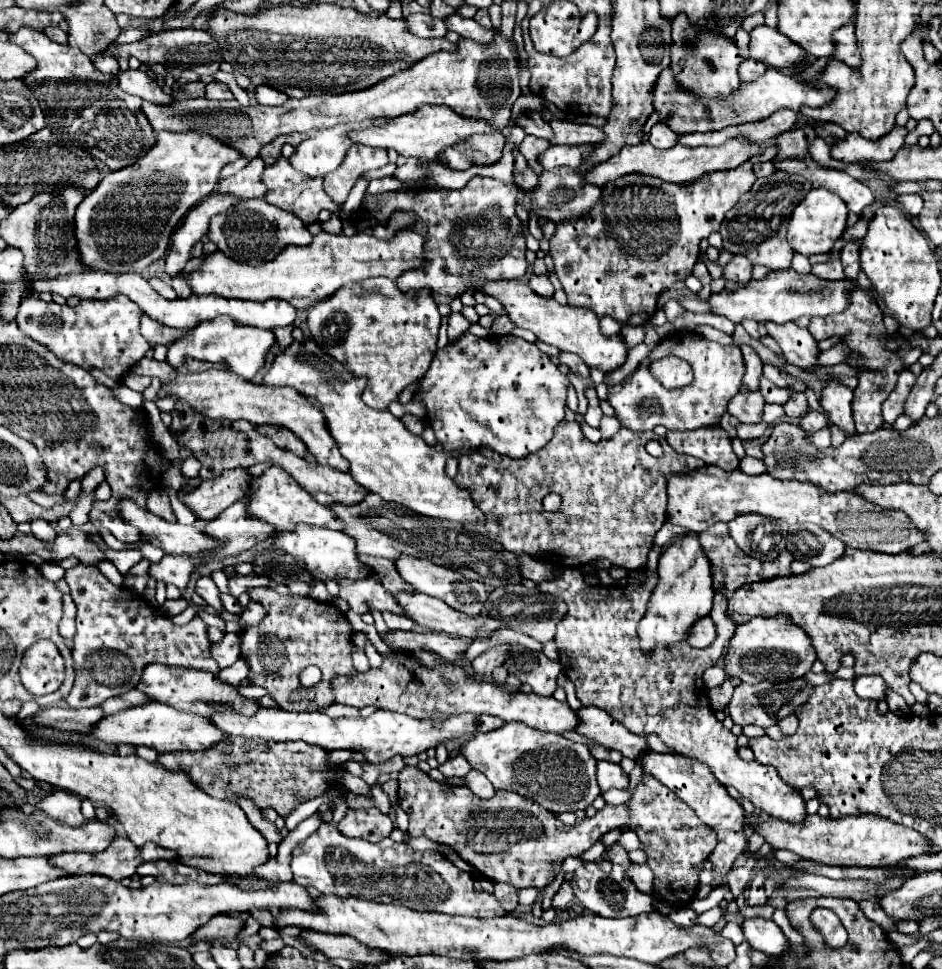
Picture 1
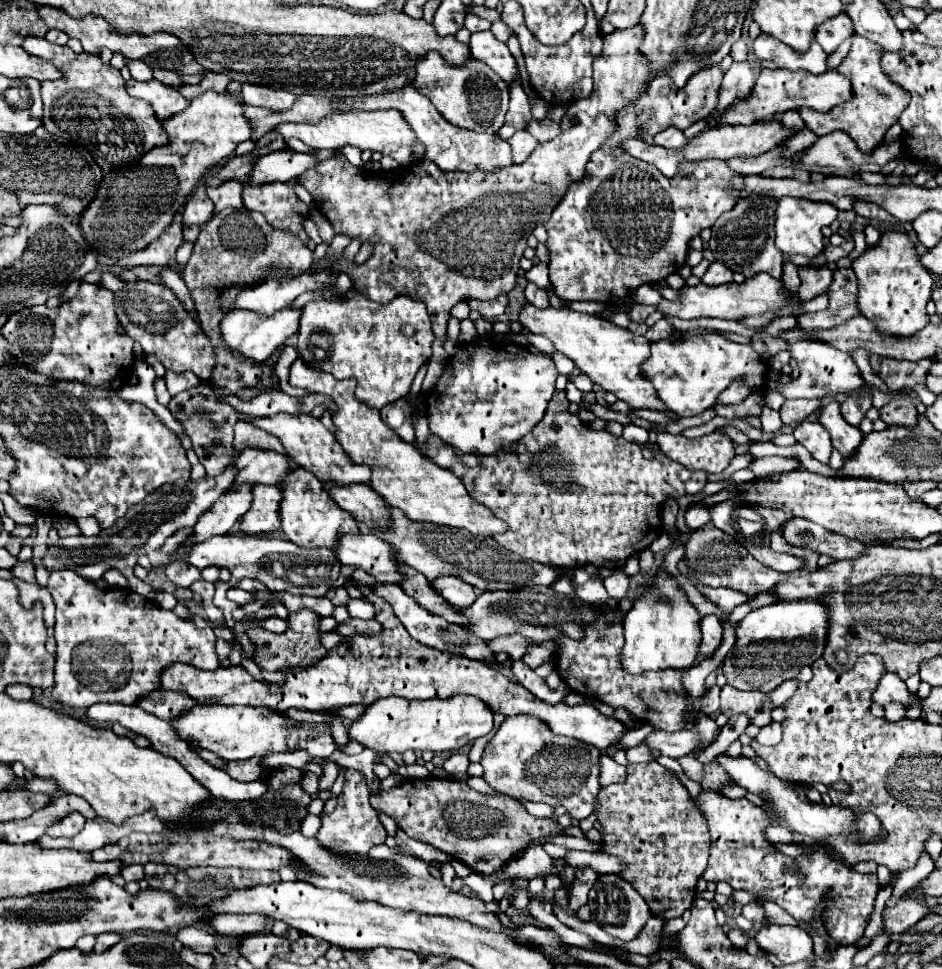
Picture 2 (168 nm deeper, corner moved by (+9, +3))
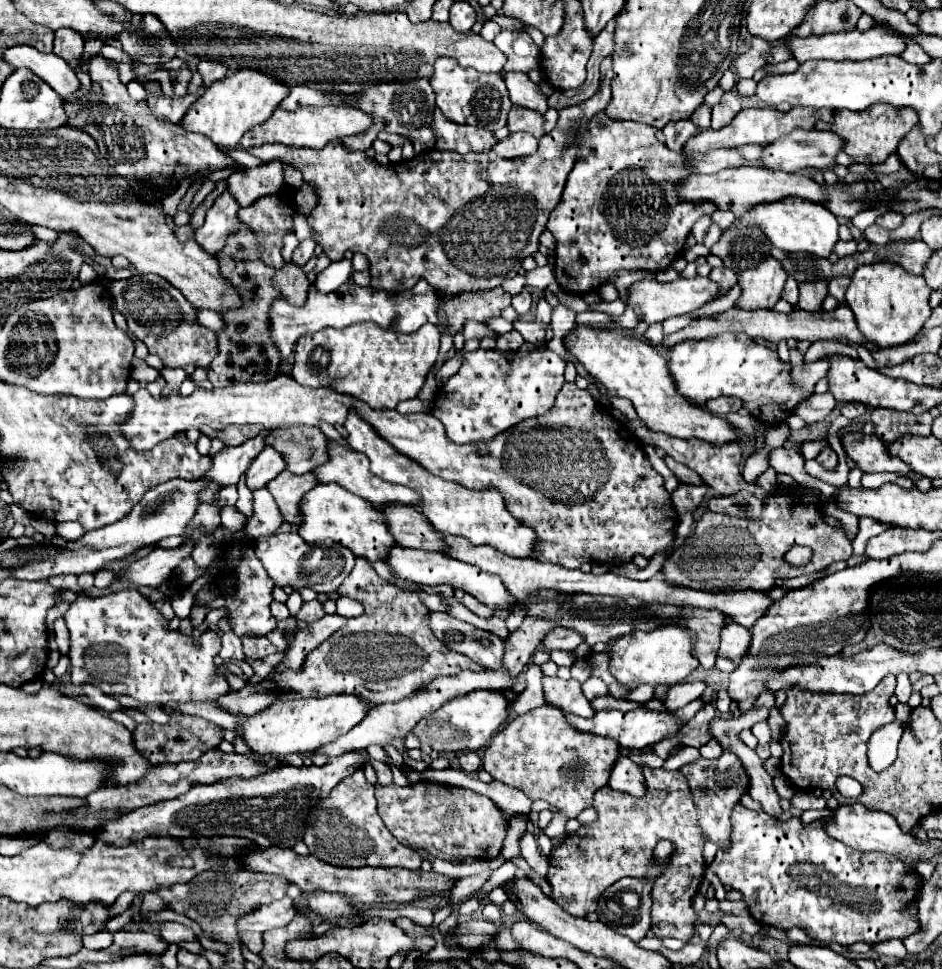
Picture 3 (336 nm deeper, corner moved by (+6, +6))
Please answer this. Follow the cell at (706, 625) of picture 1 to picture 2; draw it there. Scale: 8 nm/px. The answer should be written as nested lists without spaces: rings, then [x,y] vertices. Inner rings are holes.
[[[705,616],[701,620],[701,644],[699,644],[699,654],[701,656],[711,656],[715,652],[715,648],[721,642],[721,622],[717,616]]]

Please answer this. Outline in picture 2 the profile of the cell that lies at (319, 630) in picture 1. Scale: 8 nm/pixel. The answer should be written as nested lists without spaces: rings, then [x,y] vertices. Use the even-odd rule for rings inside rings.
[[[301,608],[297,612],[291,612],[287,618],[287,630],[281,634],[263,630],[263,628],[251,628],[245,634],[255,646],[255,664],[261,670],[295,670],[295,668],[311,668],[321,658],[327,656],[327,650],[321,644],[321,628],[319,628],[321,616],[311,608]]]

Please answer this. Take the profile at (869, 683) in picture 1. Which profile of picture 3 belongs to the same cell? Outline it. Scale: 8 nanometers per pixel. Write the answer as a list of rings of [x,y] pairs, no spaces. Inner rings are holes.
[[[900,673],[898,675],[898,685],[896,685],[896,693],[900,703],[906,703],[908,697],[910,697],[910,681],[908,681],[908,675],[906,673]]]

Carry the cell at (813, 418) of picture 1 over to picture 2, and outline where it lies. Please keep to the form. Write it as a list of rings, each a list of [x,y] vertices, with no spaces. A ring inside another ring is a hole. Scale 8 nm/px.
[[[805,420],[805,422],[801,422],[801,424],[797,424],[795,428],[793,428],[793,436],[795,436],[795,440],[799,442],[799,444],[803,444],[807,450],[809,450],[809,454],[815,458],[815,460],[819,460],[819,462],[823,462],[823,464],[827,464],[829,462],[829,456],[831,456],[831,440],[829,440],[829,434],[825,432],[825,428],[819,424],[819,422],[809,422],[809,420]]]

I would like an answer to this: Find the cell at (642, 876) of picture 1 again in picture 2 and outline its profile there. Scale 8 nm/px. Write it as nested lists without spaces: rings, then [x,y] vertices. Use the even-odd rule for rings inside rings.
[[[569,850],[565,856],[565,862],[577,868],[593,868],[601,874],[619,874],[623,870],[623,864],[617,856],[609,856],[605,852],[577,852]]]

